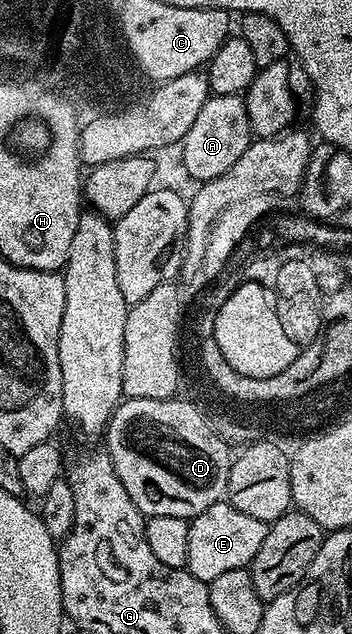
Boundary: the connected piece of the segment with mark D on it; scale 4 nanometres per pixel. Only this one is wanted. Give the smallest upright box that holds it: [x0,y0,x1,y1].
[108,398,229,521]

